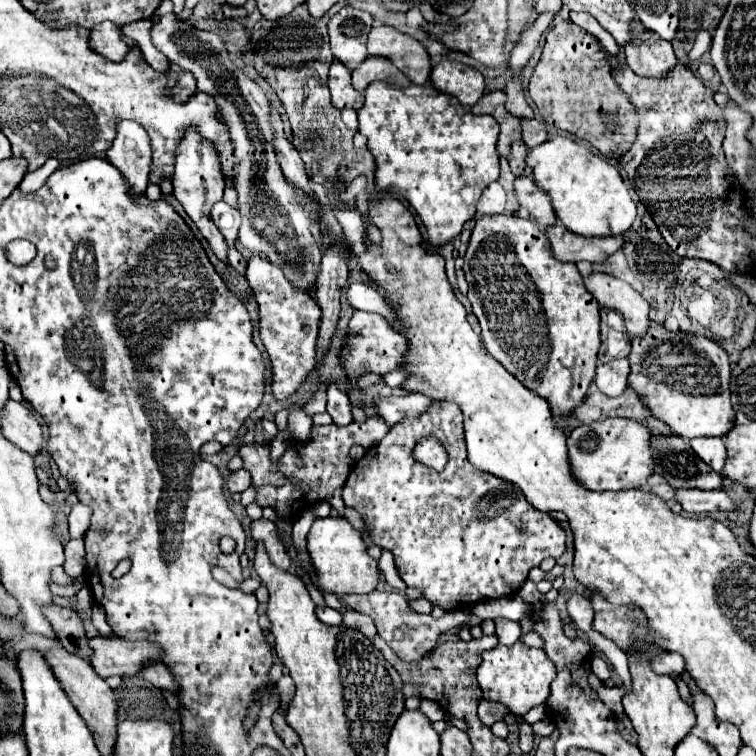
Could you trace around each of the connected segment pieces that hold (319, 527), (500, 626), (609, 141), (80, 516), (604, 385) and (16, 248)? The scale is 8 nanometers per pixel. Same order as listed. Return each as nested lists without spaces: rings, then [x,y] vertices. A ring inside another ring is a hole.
[[[343,517],[315,519],[307,535],[307,551],[315,567],[315,585],[321,593],[349,595],[349,593],[371,593],[379,581],[377,561],[365,553],[361,533],[351,527]]]
[[[503,617],[495,619],[495,635],[500,644],[510,647],[521,639],[521,625]]]
[[[559,23],[547,33],[543,55],[529,79],[529,95],[547,125],[587,139],[601,155],[617,159],[635,141],[633,105],[615,87],[599,41],[575,23]]]
[[[81,503],[75,505],[69,513],[69,535],[83,537],[89,527],[89,517],[91,517],[91,511],[87,507],[83,507]]]
[[[615,359],[611,363],[603,363],[597,367],[595,383],[601,393],[609,397],[617,397],[627,389],[627,377],[629,377],[629,359]]]
[[[15,240],[5,247],[9,261],[15,265],[26,265],[36,255],[36,247],[27,240]]]

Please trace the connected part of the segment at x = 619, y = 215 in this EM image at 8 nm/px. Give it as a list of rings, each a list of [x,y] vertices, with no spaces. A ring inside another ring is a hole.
[[[555,135],[531,149],[527,163],[533,169],[535,183],[551,195],[555,215],[569,231],[583,237],[605,237],[621,235],[631,229],[635,221],[635,203],[629,197],[627,185],[607,159],[593,155],[585,145],[567,135]]]

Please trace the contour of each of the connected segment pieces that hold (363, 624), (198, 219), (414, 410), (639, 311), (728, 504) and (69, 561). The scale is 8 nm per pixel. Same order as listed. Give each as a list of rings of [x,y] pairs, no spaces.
[[[347,607],[347,611],[343,613],[343,625],[347,627],[353,627],[357,631],[361,631],[363,635],[367,635],[369,639],[373,639],[377,635],[375,631],[375,625],[373,625],[373,619],[369,615],[363,615],[351,607]]]
[[[189,125],[185,129],[185,135],[181,137],[177,149],[175,149],[175,171],[173,171],[173,195],[175,199],[183,205],[183,209],[187,211],[187,215],[193,219],[193,223],[199,227],[201,235],[209,241],[213,253],[227,263],[227,245],[223,235],[219,233],[219,229],[213,225],[213,221],[209,219],[209,213],[213,209],[213,205],[217,201],[221,201],[223,197],[223,189],[225,189],[225,175],[221,171],[221,161],[219,161],[219,151],[215,149],[215,145],[207,139],[201,137],[201,133],[197,131],[195,125]]]
[[[407,393],[407,395],[391,395],[377,399],[375,405],[379,409],[379,417],[383,417],[387,423],[395,425],[401,419],[411,419],[423,415],[431,407],[431,399],[423,393]]]
[[[593,273],[585,279],[585,287],[593,293],[597,303],[607,309],[615,309],[627,323],[629,337],[643,337],[651,325],[649,303],[625,281],[611,275]]]
[[[683,489],[677,491],[675,501],[683,505],[685,511],[705,513],[705,511],[737,511],[739,503],[733,501],[722,489]]]
[[[69,539],[65,543],[65,571],[73,577],[79,577],[85,569],[85,549],[83,539]]]

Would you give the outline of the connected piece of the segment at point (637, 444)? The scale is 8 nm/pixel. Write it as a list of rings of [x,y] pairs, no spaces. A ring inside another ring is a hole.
[[[607,417],[571,431],[567,439],[569,461],[573,475],[593,491],[619,491],[627,487],[641,487],[655,469],[651,449],[651,429],[629,417]]]

